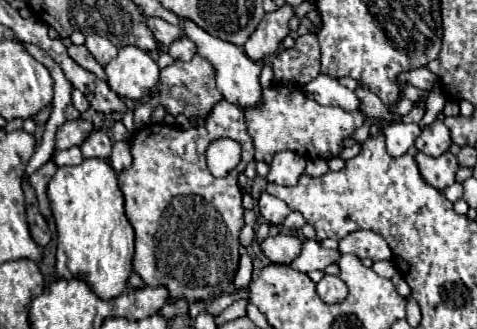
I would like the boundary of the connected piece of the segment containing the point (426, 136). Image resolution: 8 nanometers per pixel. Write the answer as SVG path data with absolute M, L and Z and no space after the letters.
M436 120L432 126L426 126L422 130L422 134L414 142L414 146L420 152L428 154L428 156L440 156L440 154L444 154L450 148L450 144L452 144L450 132L444 126L444 122L440 122L440 120Z

